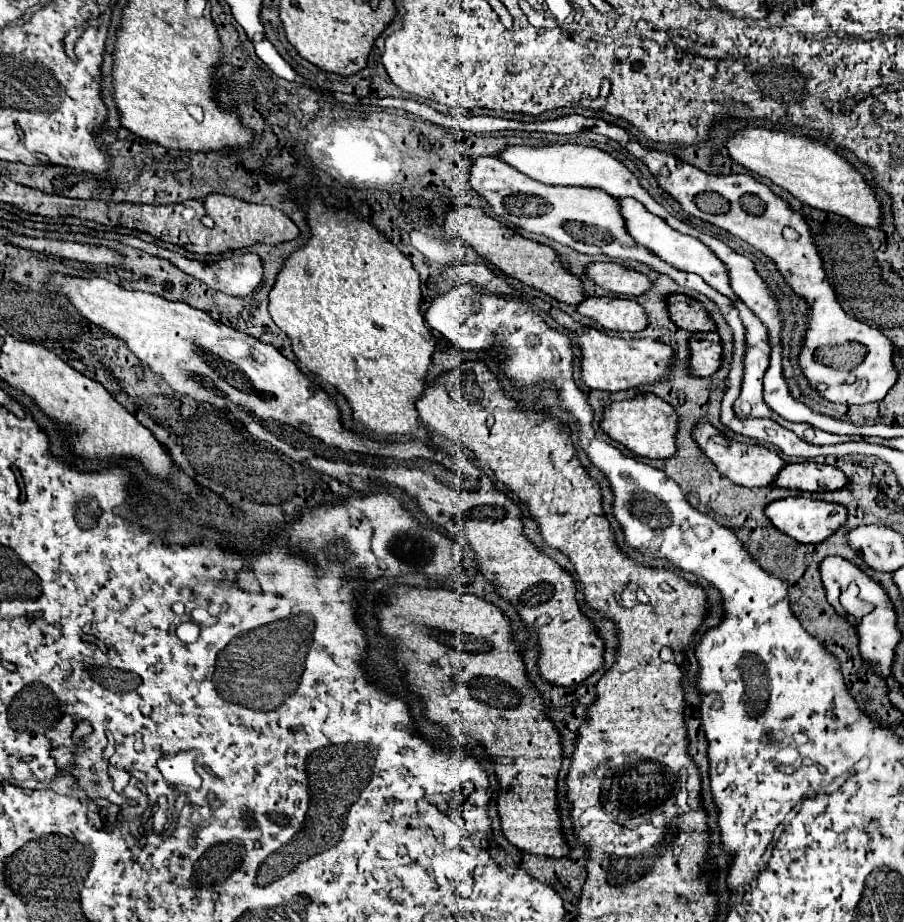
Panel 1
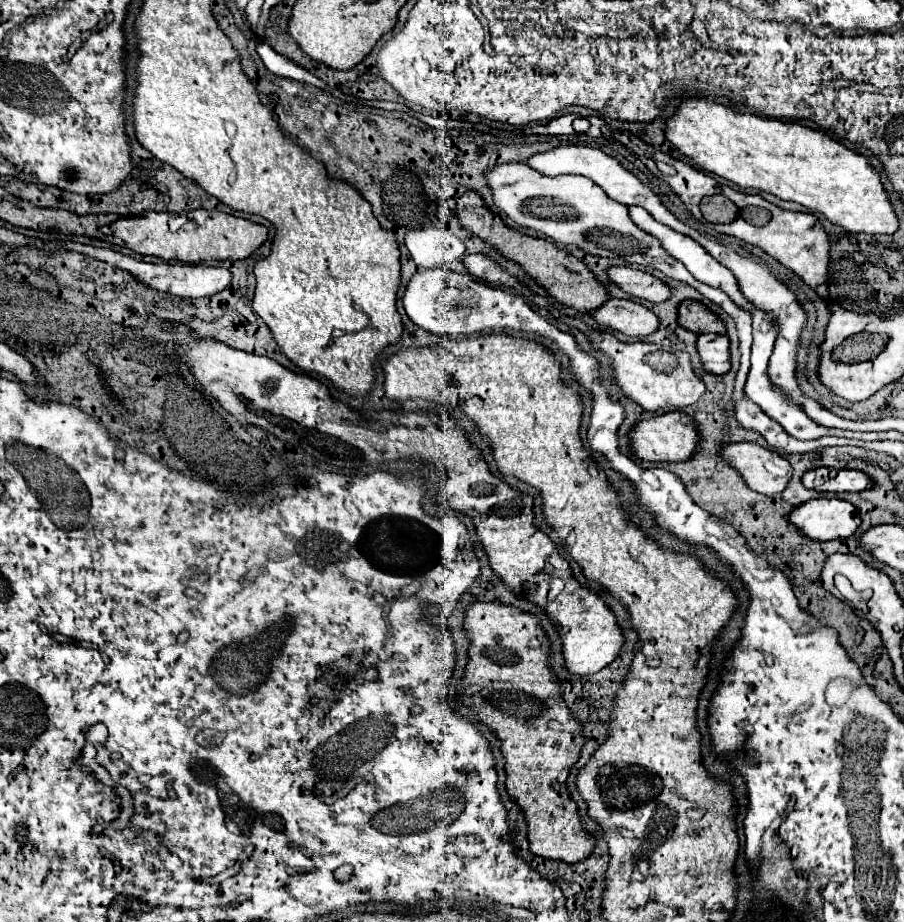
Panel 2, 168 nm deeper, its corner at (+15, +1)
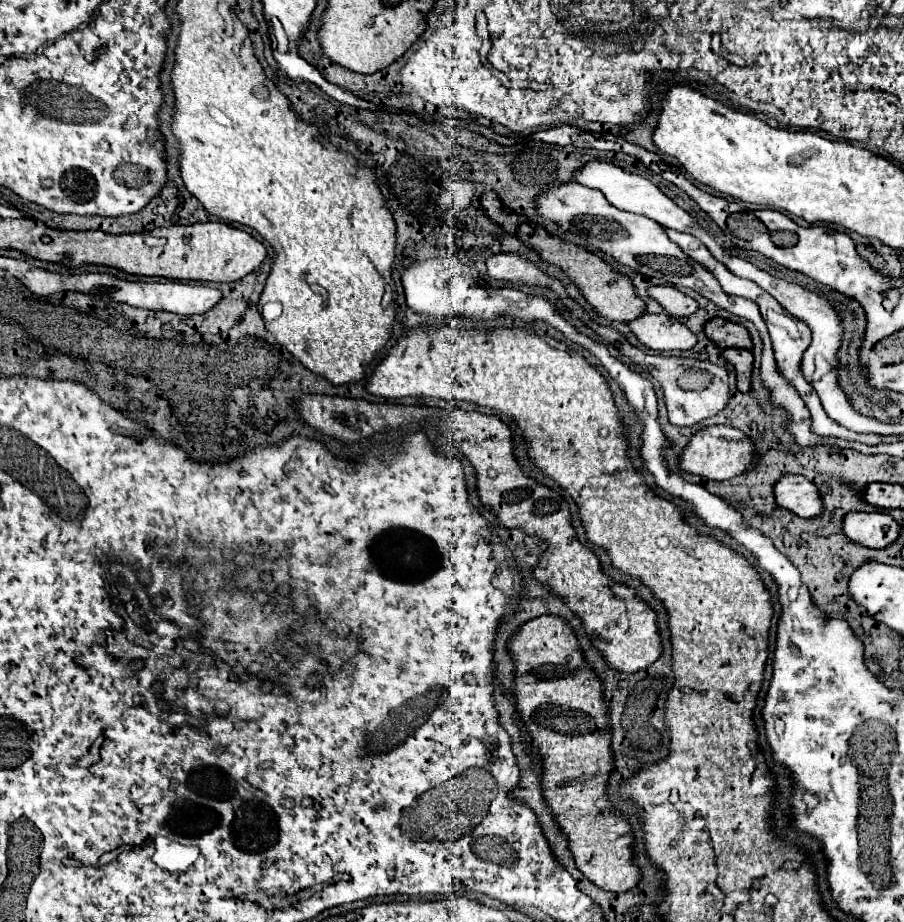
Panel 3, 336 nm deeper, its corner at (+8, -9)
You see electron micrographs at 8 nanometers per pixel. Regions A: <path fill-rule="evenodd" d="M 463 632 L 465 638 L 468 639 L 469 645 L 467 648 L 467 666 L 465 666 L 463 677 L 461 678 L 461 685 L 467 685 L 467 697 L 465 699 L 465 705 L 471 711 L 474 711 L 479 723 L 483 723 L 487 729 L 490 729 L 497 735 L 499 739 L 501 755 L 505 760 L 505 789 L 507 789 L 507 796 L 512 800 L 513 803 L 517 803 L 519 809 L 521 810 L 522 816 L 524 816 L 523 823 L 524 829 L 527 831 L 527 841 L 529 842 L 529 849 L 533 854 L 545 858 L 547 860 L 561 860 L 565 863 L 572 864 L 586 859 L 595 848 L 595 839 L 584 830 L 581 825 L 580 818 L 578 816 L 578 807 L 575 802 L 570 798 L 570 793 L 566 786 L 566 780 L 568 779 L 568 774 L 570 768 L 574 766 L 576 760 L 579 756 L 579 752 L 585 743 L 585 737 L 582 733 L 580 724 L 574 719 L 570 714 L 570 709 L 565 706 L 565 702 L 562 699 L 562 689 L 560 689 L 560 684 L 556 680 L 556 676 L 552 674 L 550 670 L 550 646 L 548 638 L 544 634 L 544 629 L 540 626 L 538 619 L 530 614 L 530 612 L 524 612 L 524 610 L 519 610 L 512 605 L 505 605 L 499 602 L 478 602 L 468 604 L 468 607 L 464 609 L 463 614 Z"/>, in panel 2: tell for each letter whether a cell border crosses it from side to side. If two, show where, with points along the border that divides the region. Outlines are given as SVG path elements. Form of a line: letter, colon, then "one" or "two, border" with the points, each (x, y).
A: one

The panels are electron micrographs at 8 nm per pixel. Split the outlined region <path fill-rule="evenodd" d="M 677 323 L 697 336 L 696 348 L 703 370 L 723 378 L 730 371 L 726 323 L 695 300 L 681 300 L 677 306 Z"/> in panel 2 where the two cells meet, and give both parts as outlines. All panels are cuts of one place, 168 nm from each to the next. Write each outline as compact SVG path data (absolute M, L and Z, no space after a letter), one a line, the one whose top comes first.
M681 300L677 306L677 323L696 336L726 333L726 323L706 305L695 300Z
M701 334L697 336L696 348L706 373L723 378L730 371L730 341L726 334Z

